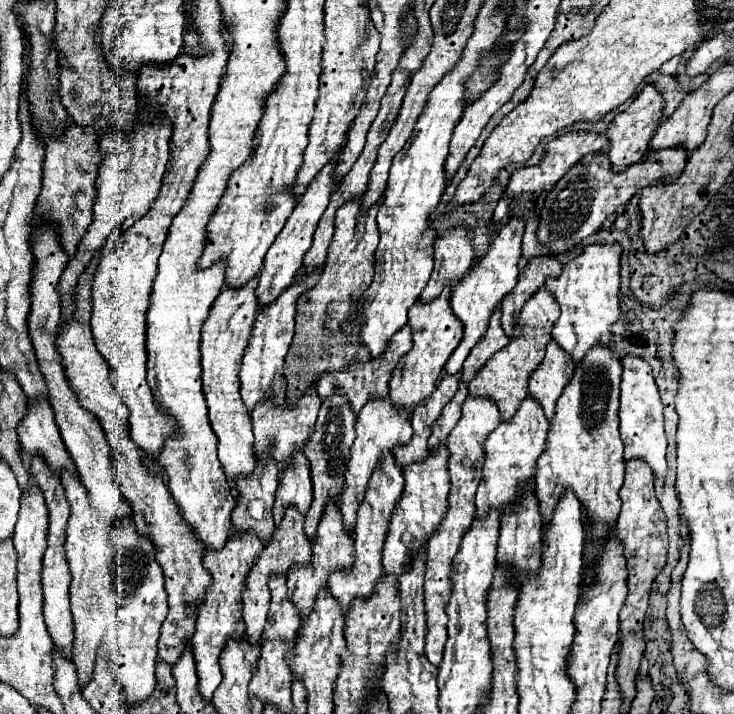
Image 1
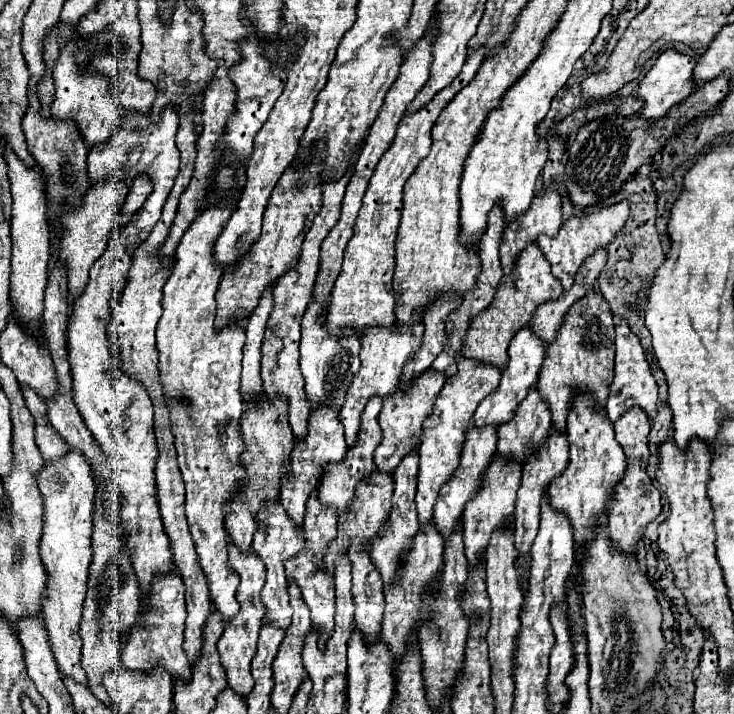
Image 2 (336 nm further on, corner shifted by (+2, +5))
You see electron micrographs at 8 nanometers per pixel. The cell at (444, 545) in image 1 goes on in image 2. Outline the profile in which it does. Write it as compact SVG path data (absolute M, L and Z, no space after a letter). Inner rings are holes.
M458 357L458 373L446 381L444 389L440 391L440 397L434 403L434 411L424 423L422 443L418 449L420 455L420 469L418 469L418 493L416 493L416 505L418 505L418 519L420 527L426 527L432 521L432 511L440 493L440 487L448 483L452 473L456 471L460 463L460 451L464 447L466 431L472 423L472 415L480 401L488 397L492 391L496 391L500 383L500 371L492 365L476 363L472 359Z

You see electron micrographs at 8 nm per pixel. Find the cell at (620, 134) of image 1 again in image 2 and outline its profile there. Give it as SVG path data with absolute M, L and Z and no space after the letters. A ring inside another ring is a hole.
M666 49L664 53L660 53L660 57L654 61L652 69L640 81L638 93L636 93L638 99L644 99L644 107L642 107L640 115L648 123L654 123L654 121L662 119L674 105L680 105L694 91L694 79L692 79L694 65L696 65L694 57L682 55L674 49Z

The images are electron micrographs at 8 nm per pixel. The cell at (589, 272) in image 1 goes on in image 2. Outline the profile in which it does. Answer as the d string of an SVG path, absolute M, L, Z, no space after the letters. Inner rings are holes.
M620 201L620 203L616 203L608 209L586 215L582 219L576 219L576 217L568 219L566 223L562 223L560 233L554 239L548 239L546 235L540 235L538 245L540 245L542 253L546 255L546 259L550 261L552 273L554 273L554 277L560 279L564 291L568 291L572 287L574 277L576 277L576 273L578 273L578 269L580 269L580 265L584 263L586 257L594 255L598 249L608 249L608 243L612 243L612 239L616 239L616 235L624 227L626 219L628 219L628 201Z

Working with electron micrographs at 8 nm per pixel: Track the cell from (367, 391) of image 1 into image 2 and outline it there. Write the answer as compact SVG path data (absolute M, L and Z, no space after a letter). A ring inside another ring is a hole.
M484 47L480 51L472 51L466 57L466 63L460 71L460 75L428 103L428 107L422 107L420 111L414 111L412 115L404 115L396 137L388 151L382 155L380 163L376 165L376 171L370 179L368 191L362 199L362 209L356 219L354 235L346 245L344 251L344 261L342 261L342 271L334 283L332 289L332 301L330 301L330 311L328 311L328 333L342 337L344 331L354 331L356 335L364 335L366 329L370 327L386 327L392 329L396 323L394 317L394 289L392 289L392 277L394 277L394 267L396 267L396 235L398 235L398 225L400 225L400 215L402 215L402 191L404 183L408 177L414 173L416 165L420 159L424 159L430 151L430 131L432 125L436 123L440 111L452 101L452 97L468 85L480 63L484 59Z

